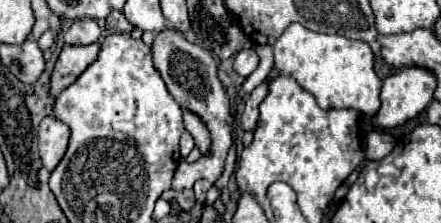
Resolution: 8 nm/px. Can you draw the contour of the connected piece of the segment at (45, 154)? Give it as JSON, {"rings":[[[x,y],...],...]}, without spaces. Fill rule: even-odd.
{"rings":[[[47,116],[39,126],[39,152],[43,166],[53,172],[61,162],[69,142],[69,128],[63,122]]]}

